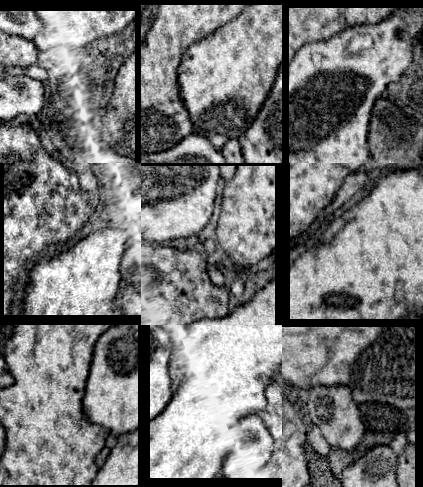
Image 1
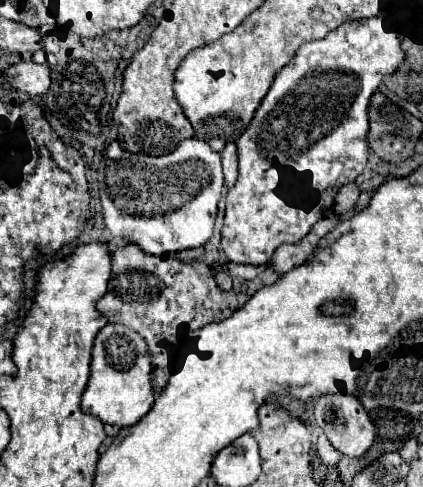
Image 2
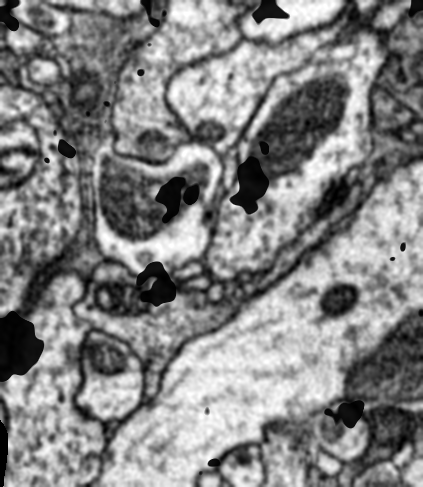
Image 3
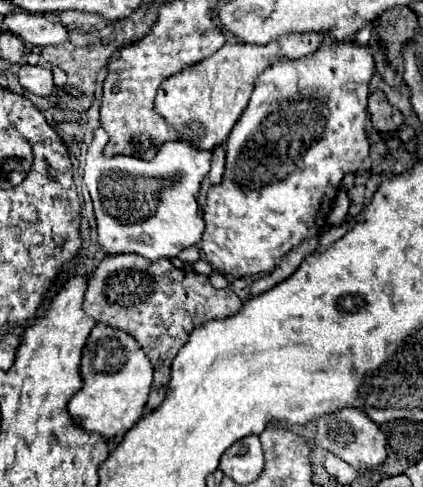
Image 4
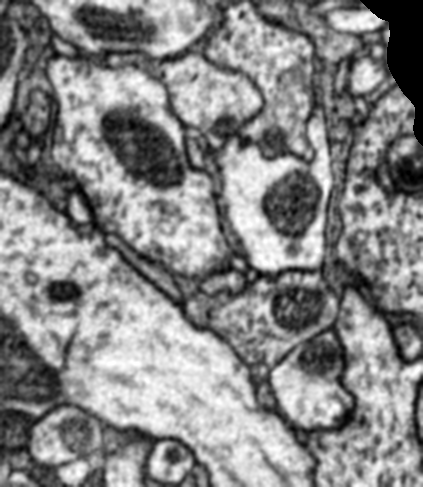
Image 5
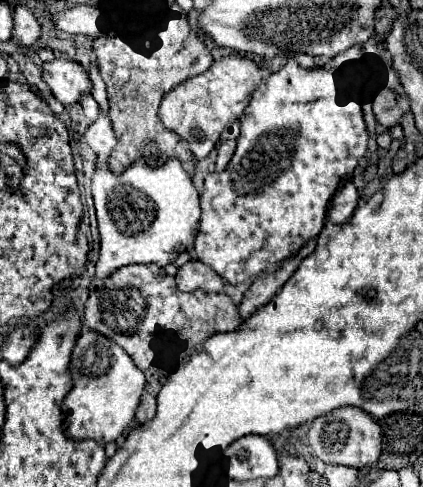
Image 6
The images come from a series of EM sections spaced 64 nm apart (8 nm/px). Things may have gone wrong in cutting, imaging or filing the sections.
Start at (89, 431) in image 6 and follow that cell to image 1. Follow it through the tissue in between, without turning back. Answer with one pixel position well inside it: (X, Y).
(120, 394)

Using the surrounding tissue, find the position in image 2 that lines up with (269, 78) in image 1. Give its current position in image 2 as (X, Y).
(271, 83)

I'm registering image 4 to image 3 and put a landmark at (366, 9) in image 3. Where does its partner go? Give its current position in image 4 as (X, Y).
(359, 11)

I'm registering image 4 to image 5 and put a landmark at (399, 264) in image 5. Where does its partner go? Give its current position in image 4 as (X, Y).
(20, 268)

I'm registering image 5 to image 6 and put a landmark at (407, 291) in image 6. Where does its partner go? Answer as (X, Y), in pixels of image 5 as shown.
(15, 288)

